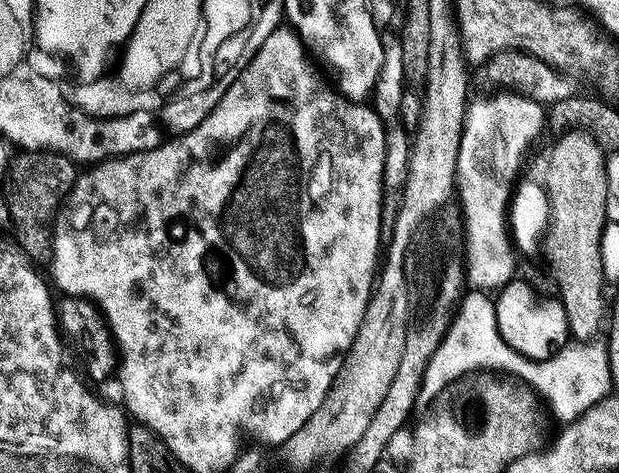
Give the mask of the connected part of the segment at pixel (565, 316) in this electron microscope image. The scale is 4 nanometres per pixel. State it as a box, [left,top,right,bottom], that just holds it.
[501,281,573,363]

